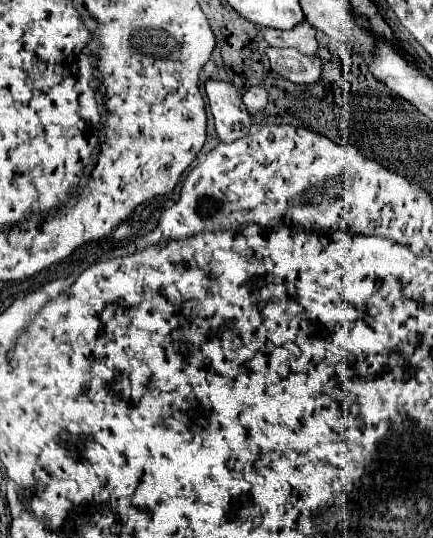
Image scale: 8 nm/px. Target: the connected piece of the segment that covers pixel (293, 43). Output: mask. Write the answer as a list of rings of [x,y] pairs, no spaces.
[[[301,22],[295,30],[263,30],[265,40],[269,46],[277,48],[297,48],[301,54],[307,56],[317,56],[317,40],[315,40],[315,30],[311,28],[309,22]]]

